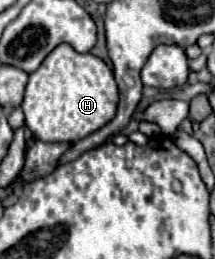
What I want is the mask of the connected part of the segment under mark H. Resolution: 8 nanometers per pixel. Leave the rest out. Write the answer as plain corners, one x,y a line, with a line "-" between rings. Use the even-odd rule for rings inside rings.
59,44
41,66
29,74
23,98
25,124
43,142
77,142
103,128
117,110
117,84
111,68
91,52
81,54

